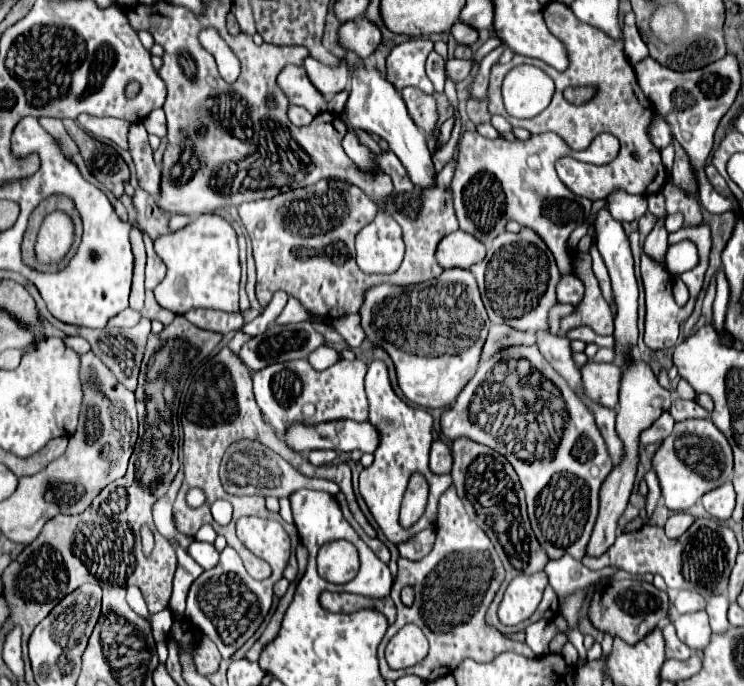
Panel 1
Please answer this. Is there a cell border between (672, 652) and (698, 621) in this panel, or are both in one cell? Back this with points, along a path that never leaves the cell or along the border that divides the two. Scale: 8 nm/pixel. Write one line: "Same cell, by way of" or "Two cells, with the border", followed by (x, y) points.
Two cells, with the border (673, 622), (676, 628), (677, 636), (693, 652)

